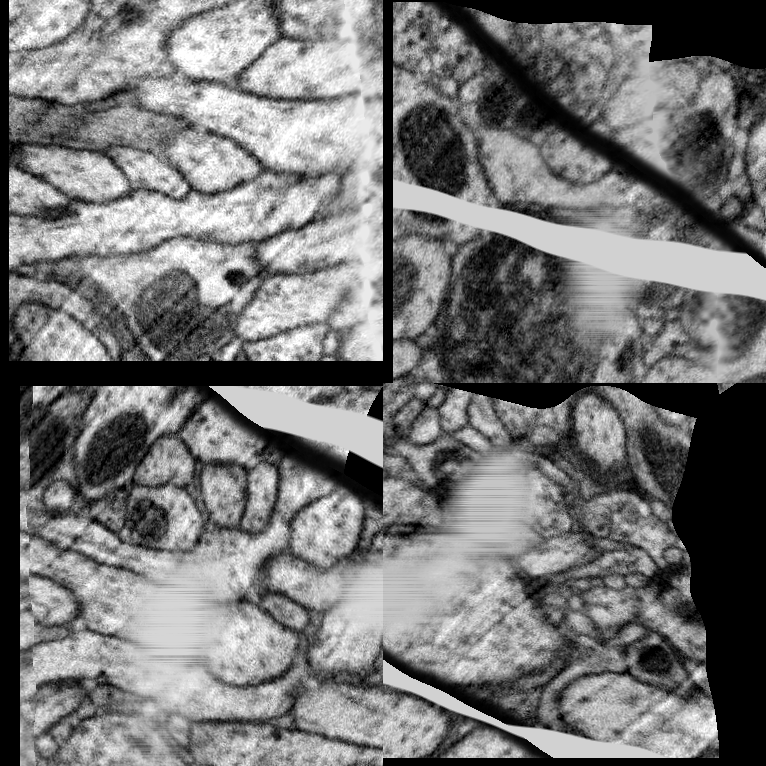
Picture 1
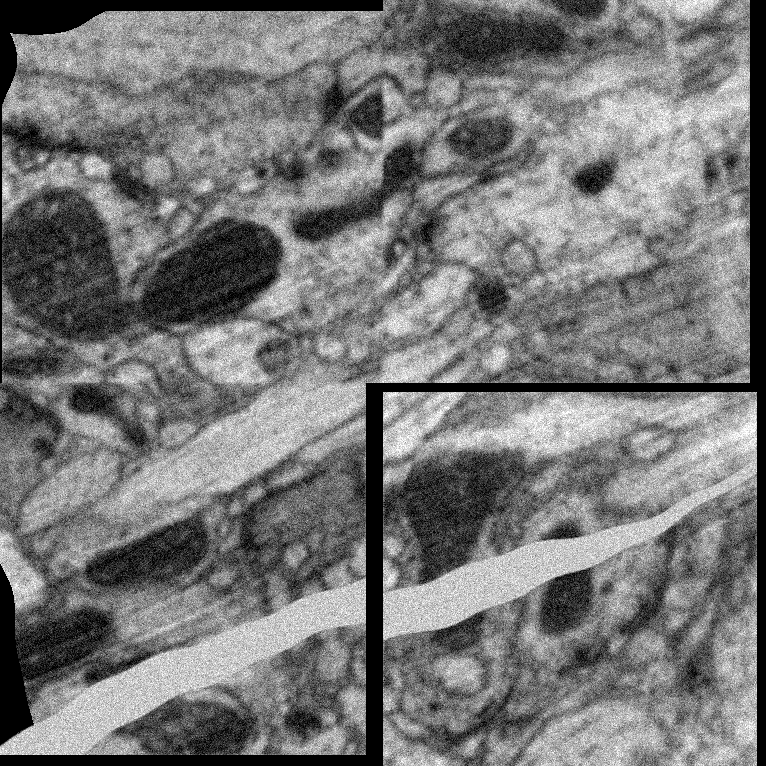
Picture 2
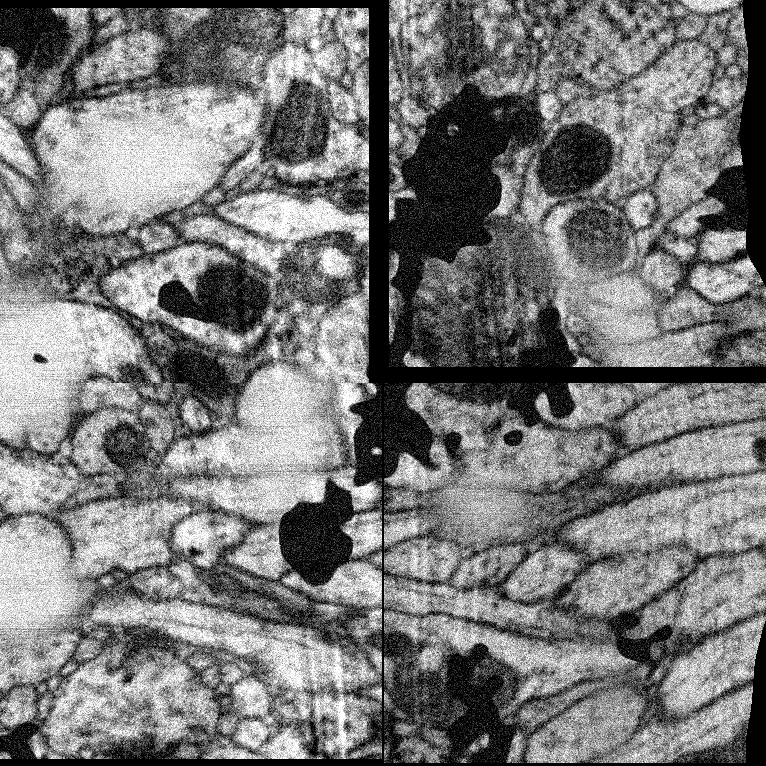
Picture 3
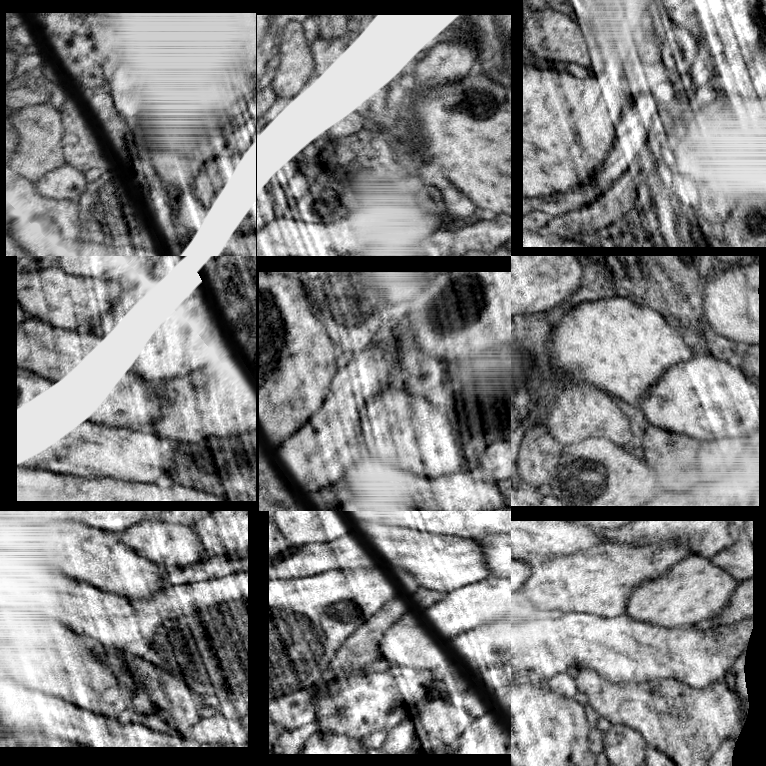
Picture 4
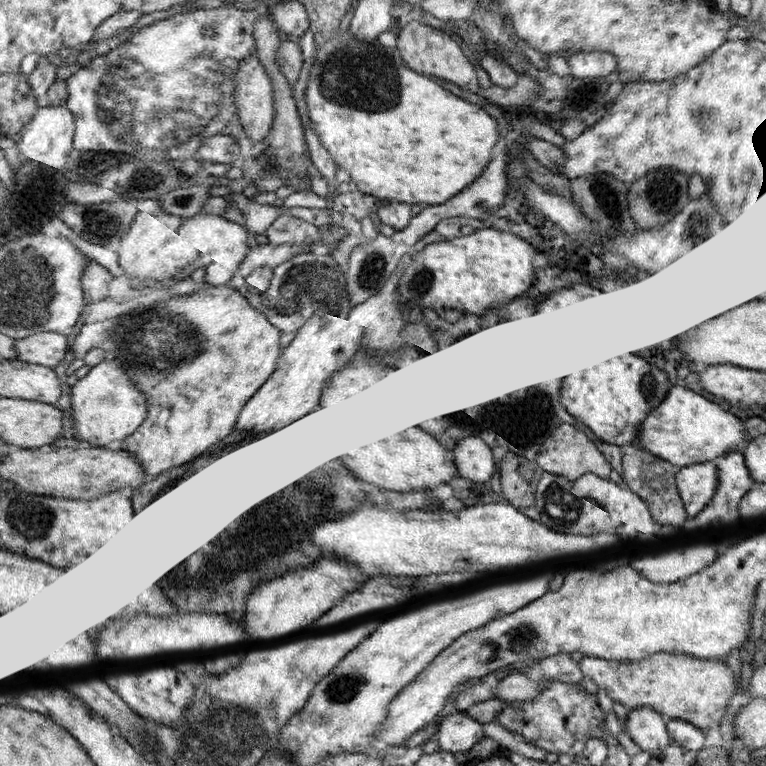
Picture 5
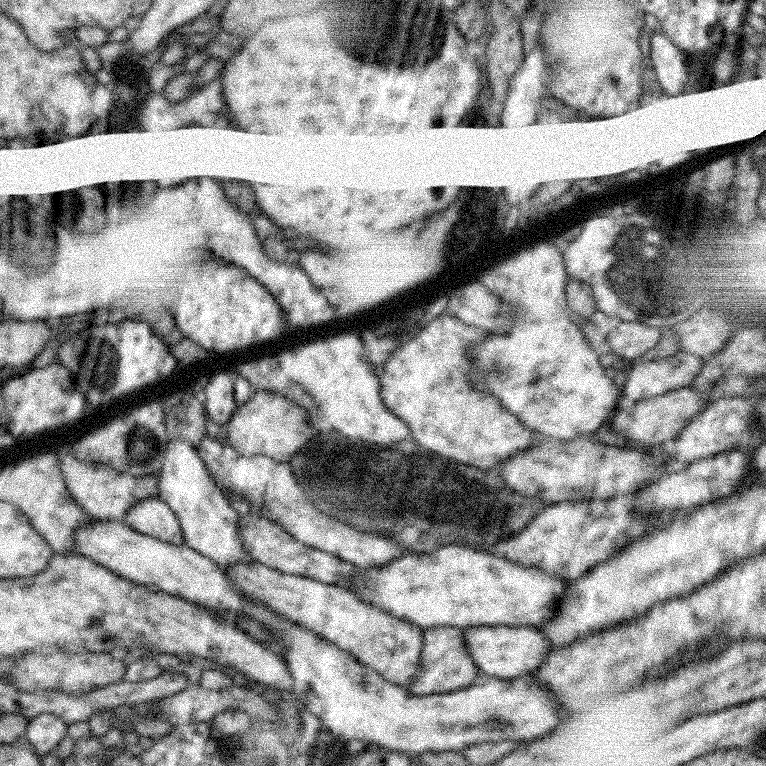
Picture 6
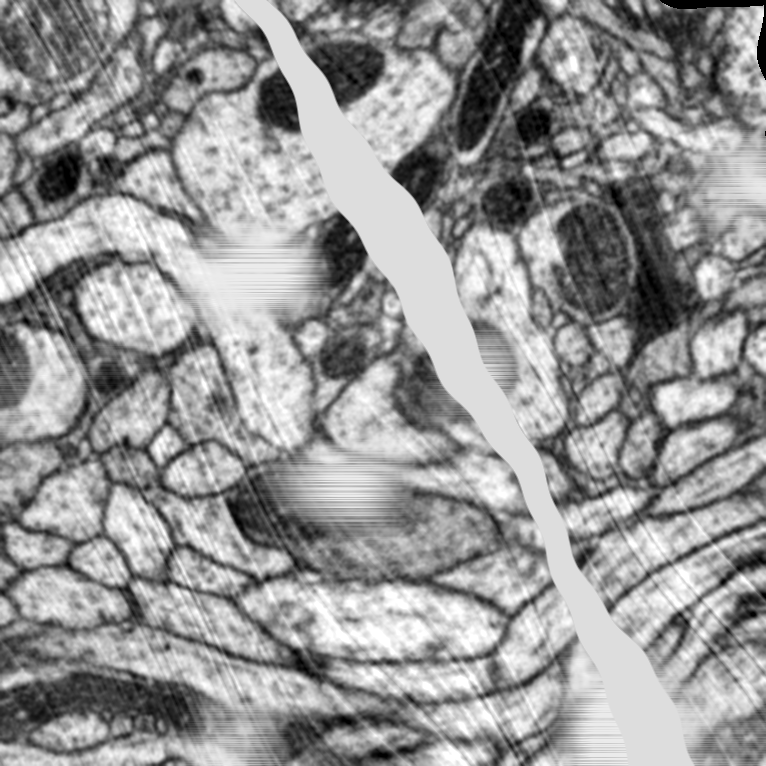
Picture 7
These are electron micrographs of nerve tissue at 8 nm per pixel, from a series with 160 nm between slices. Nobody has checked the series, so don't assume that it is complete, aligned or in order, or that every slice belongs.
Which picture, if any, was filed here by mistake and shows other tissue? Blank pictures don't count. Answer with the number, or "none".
2

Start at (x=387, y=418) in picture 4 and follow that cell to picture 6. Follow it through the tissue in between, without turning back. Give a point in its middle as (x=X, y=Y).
(x=267, y=425)

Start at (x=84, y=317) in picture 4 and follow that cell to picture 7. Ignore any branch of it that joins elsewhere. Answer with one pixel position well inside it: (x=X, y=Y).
(x=599, y=453)

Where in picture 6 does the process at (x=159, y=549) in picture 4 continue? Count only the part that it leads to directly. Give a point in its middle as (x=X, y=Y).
(x=503, y=653)

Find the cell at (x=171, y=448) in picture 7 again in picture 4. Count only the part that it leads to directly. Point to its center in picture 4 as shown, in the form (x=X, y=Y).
(x=498, y=461)

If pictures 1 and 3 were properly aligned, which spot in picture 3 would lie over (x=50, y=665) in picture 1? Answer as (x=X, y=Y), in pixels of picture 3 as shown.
(x=219, y=596)

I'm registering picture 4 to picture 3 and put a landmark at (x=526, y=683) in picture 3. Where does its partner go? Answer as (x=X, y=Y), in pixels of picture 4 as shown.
(x=145, y=636)

